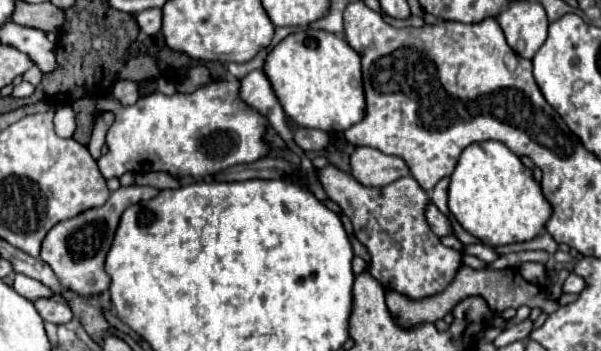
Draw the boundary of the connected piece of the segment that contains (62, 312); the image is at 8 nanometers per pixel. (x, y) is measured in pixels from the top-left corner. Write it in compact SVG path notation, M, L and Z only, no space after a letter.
M38 298L38 300L34 300L34 306L36 306L38 314L44 318L44 322L66 324L74 318L74 314L68 310L68 306L56 298Z

